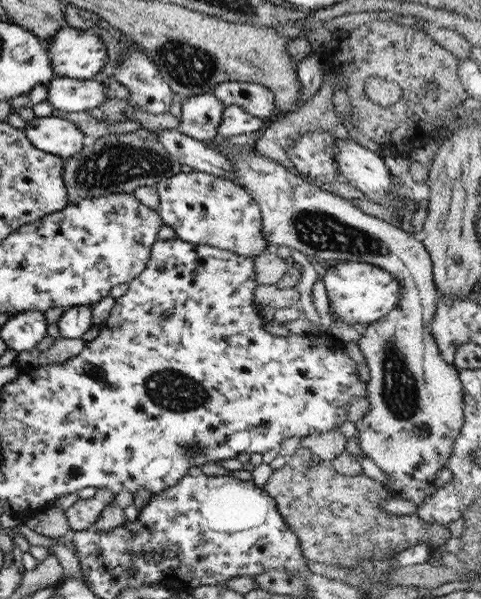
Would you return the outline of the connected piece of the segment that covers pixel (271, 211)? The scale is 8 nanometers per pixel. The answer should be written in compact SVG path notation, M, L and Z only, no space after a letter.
M256 149L247 153L243 153L241 159L241 154L237 154L235 158L230 159L234 165L234 181L239 184L247 193L252 195L252 198L259 204L259 209L262 215L262 236L266 239L271 247L277 247L279 245L287 245L292 247L292 249L297 249L305 256L315 260L315 261L327 261L331 264L334 262L344 262L344 261L356 261L360 263L367 263L373 266L377 266L393 275L393 278L397 280L397 284L401 286L401 301L395 309L391 310L387 315L384 315L377 322L373 322L373 325L369 325L363 333L363 337L359 339L358 346L365 358L366 364L369 366L370 379L366 383L369 399L369 412L365 414L365 417L354 417L354 422L358 431L359 445L369 459L378 465L387 475L389 475L390 482L384 485L385 489L395 497L395 499L407 499L411 500L413 503L419 507L427 496L434 494L437 488L441 485L438 481L437 472L439 469L443 469L448 464L448 459L450 458L452 447L455 438L460 434L460 427L464 422L464 412L463 412L463 386L461 380L458 376L458 369L453 365L449 365L439 353L438 345L431 335L431 320L433 320L434 313L437 310L437 289L434 283L432 270L433 265L427 248L421 239L415 238L410 232L406 232L399 226L376 218L371 214L364 213L357 206L355 206L351 199L346 199L341 196L337 196L333 193L327 192L322 188L306 182L301 178L301 176L295 176L295 174L289 171L286 167L283 167L280 163L256 153Z

